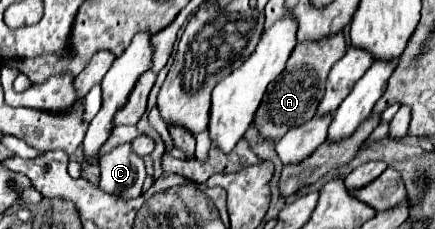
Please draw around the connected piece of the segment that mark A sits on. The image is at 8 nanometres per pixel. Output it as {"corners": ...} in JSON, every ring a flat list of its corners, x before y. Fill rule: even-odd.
{"corners":[[342,32,324,38,320,42,306,42,306,44,296,44,294,52,288,58,286,70,280,74,280,78,272,84,272,88,264,94,260,108,256,110,254,124,260,132,262,138,276,142,280,140,288,130,302,126,316,114,316,106,322,100,324,94,324,84,330,68,346,54,346,42,342,40]]}

